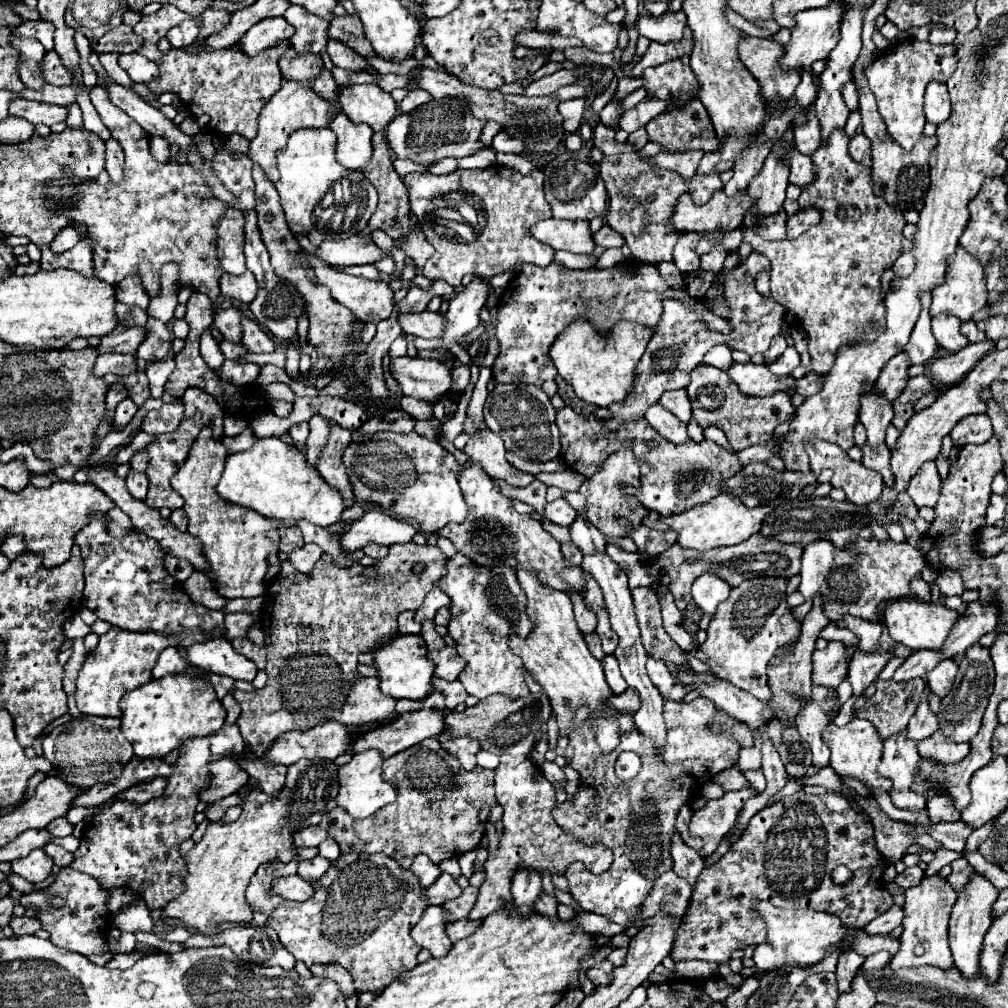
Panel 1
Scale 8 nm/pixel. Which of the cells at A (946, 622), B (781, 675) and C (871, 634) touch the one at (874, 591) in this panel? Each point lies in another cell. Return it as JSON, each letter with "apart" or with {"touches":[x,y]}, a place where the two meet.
{"A":{"touches":[893,601]},"B":{"touches":[822,606]},"C":{"touches":[858,616]}}

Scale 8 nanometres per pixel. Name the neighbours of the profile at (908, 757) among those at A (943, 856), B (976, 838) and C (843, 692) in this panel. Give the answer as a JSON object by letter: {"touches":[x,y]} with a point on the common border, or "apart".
{"A":"apart","B":"apart","C":"apart"}

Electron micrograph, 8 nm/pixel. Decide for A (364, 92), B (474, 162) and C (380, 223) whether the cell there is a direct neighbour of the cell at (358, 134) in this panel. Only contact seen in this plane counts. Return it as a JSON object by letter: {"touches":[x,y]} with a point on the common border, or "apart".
{"A":{"touches":[357,122]},"B":"apart","C":{"touches":[371,153]}}

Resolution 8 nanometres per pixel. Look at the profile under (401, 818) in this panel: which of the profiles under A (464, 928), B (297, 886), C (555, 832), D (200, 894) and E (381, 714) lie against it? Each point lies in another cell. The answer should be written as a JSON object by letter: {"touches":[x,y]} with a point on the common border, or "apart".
{"A":"apart","B":"apart","C":{"touches":[494,786]},"D":{"touches":[325,813]},"E":"apart"}

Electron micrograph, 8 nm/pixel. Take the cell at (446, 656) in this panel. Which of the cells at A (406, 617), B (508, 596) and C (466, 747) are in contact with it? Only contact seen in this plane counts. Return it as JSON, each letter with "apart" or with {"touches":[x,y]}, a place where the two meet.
{"A":"apart","B":{"touches":[463,658]},"C":"apart"}

